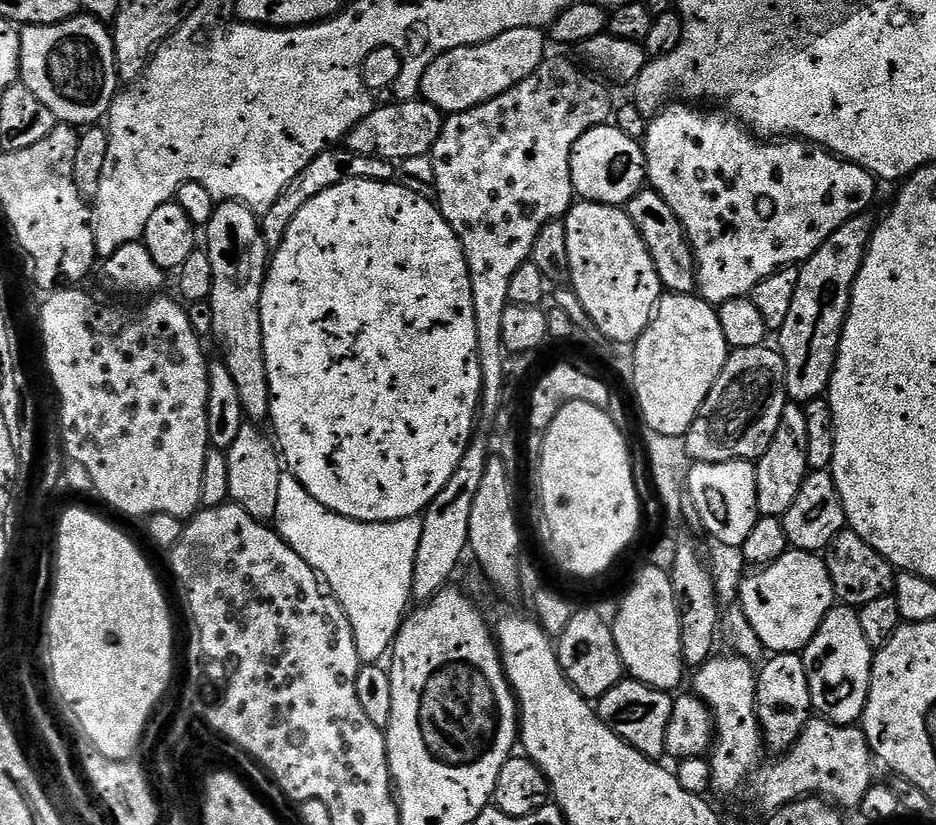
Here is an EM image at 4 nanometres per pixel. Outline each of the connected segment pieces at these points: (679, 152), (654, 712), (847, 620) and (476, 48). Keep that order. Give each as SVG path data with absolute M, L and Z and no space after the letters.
M672 102L660 109L655 116L648 120L648 131L644 134L642 147L644 149L644 165L648 168L646 177L651 191L658 193L674 210L678 222L684 228L689 242L692 244L692 253L696 259L696 282L698 285L698 295L701 300L708 301L713 306L719 306L728 300L733 300L739 296L748 296L770 274L774 274L779 268L789 266L799 266L805 260L810 259L814 250L838 230L846 222L850 222L855 216L863 216L869 210L872 199L876 196L878 181L875 176L865 170L862 166L851 164L848 160L842 160L838 156L833 156L827 148L822 148L808 143L807 140L799 138L784 138L779 142L765 142L757 138L735 118L723 116L720 112L699 112L699 107L688 102Z
M625 678L621 680L618 686L614 686L614 690L610 690L599 700L598 711L600 721L602 721L611 732L618 734L618 738L622 738L631 748L647 756L649 760L659 761L661 759L660 755L663 757L668 750L666 746L666 734L670 726L672 701L673 697L669 695L669 693L646 686L637 680Z
M847 606L831 608L802 655L813 709L832 724L855 725L863 717L868 701L874 655L870 642L866 642L866 634L862 634L859 611Z
M515 28L506 30L506 34L498 34L498 38L436 56L426 74L422 74L420 96L441 114L465 112L490 102L490 98L498 98L498 94L506 94L506 90L530 78L534 70L544 63L544 36L545 33L538 28Z

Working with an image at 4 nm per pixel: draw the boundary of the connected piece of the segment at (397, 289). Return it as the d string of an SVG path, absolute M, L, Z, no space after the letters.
M350 179L346 182L338 182L338 186L330 186L330 190L322 190L322 194L310 198L310 202L306 202L306 206L302 206L302 210L298 210L298 214L294 214L282 242L271 253L268 271L264 278L262 298L260 299L260 317L262 318L264 361L266 362L266 374L270 386L268 414L270 425L272 424L273 428L271 428L271 431L274 433L275 443L278 445L278 451L287 471L294 478L298 478L298 482L302 482L302 486L306 486L308 493L314 498L318 498L318 502L322 502L322 506L326 506L346 518L354 518L358 522L394 522L395 520L405 520L411 516L420 516L424 509L430 506L430 502L434 502L434 498L438 498L438 494L444 489L446 482L450 482L454 470L458 470L458 462L462 462L462 454L466 454L469 444L474 439L472 427L476 424L476 412L478 416L478 409L482 404L482 389L484 386L482 370L480 369L480 357L476 351L478 338L476 337L476 315L474 314L474 298L472 297L472 275L468 273L468 263L464 257L460 240L454 234L452 227L446 222L446 218L441 214L439 207L435 203L420 198L413 190L407 189L399 182L389 182L387 180Z

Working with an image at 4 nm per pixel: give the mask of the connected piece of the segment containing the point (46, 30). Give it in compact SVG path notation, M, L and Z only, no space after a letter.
M77 14L61 24L20 28L20 75L19 79L64 126L96 126L107 117L112 101L118 95L116 74L116 46L112 43L111 31L91 16Z

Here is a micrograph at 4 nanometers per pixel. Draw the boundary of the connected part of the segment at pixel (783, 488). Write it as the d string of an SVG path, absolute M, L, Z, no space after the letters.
M795 402L784 405L778 430L774 430L770 446L766 446L766 450L760 455L759 460L755 461L755 465L758 510L761 516L784 517L790 506L794 506L794 498L798 498L798 490L802 490L802 482L810 471L806 458L806 414L801 405Z

